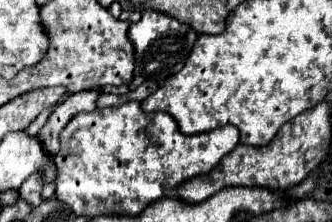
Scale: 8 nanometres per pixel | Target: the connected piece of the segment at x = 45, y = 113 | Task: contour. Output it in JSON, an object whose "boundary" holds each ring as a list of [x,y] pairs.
{"boundary":[[[52,106],[50,108],[46,108],[43,110],[38,117],[29,125],[27,129],[25,129],[25,132],[30,136],[35,136],[37,133],[41,130],[41,128],[46,123],[48,116],[52,113],[52,110],[54,110],[55,106]]]}

